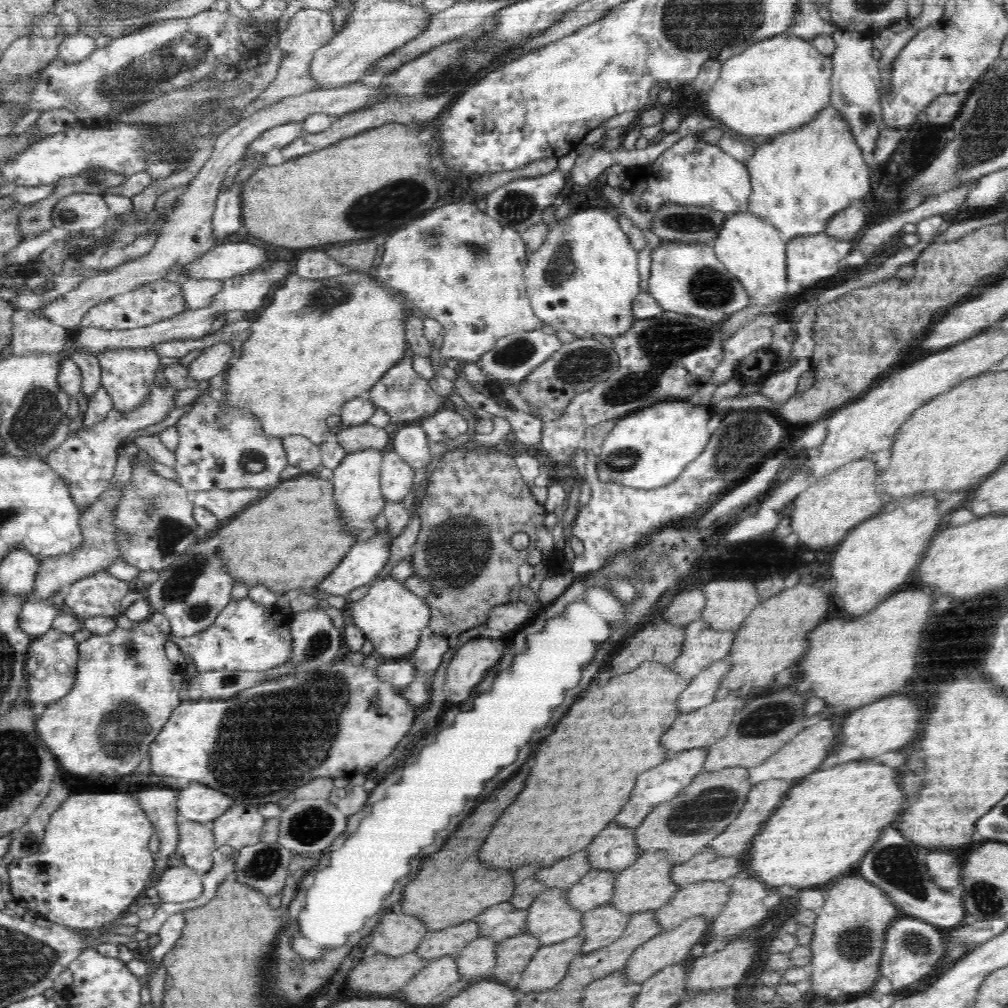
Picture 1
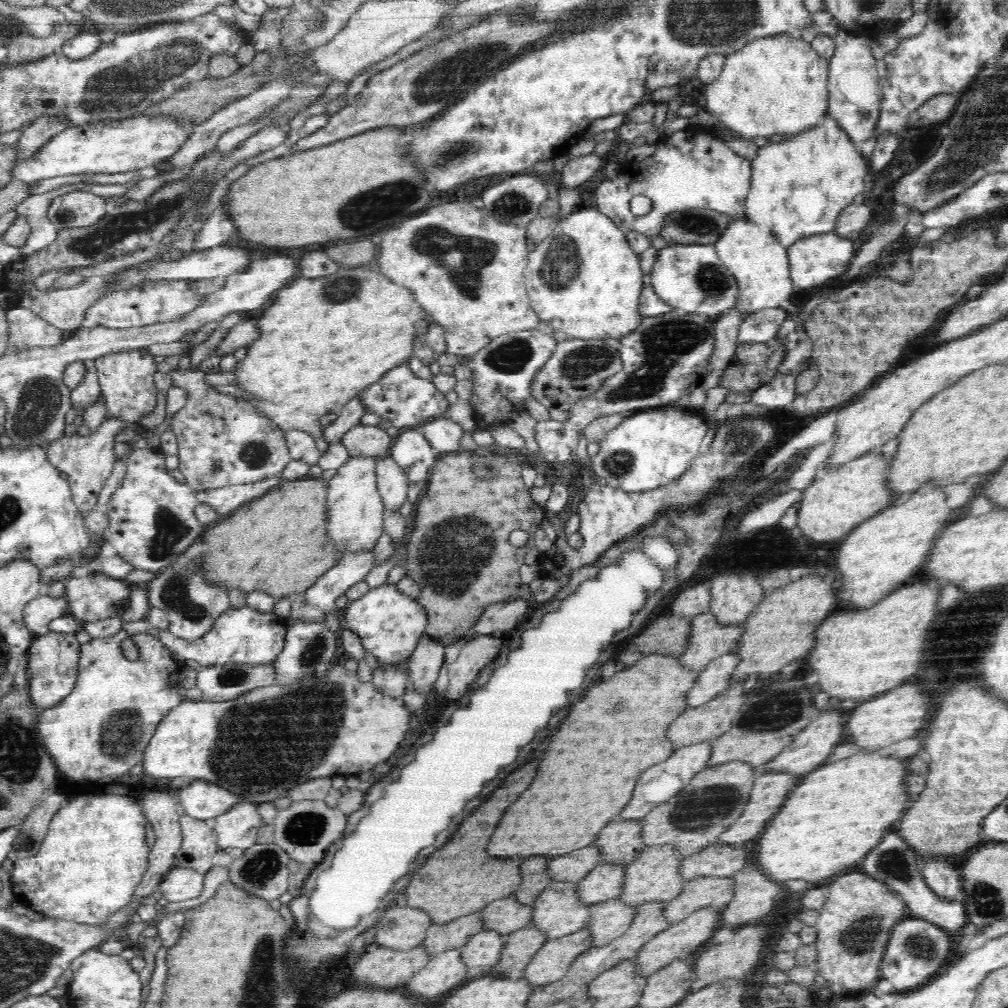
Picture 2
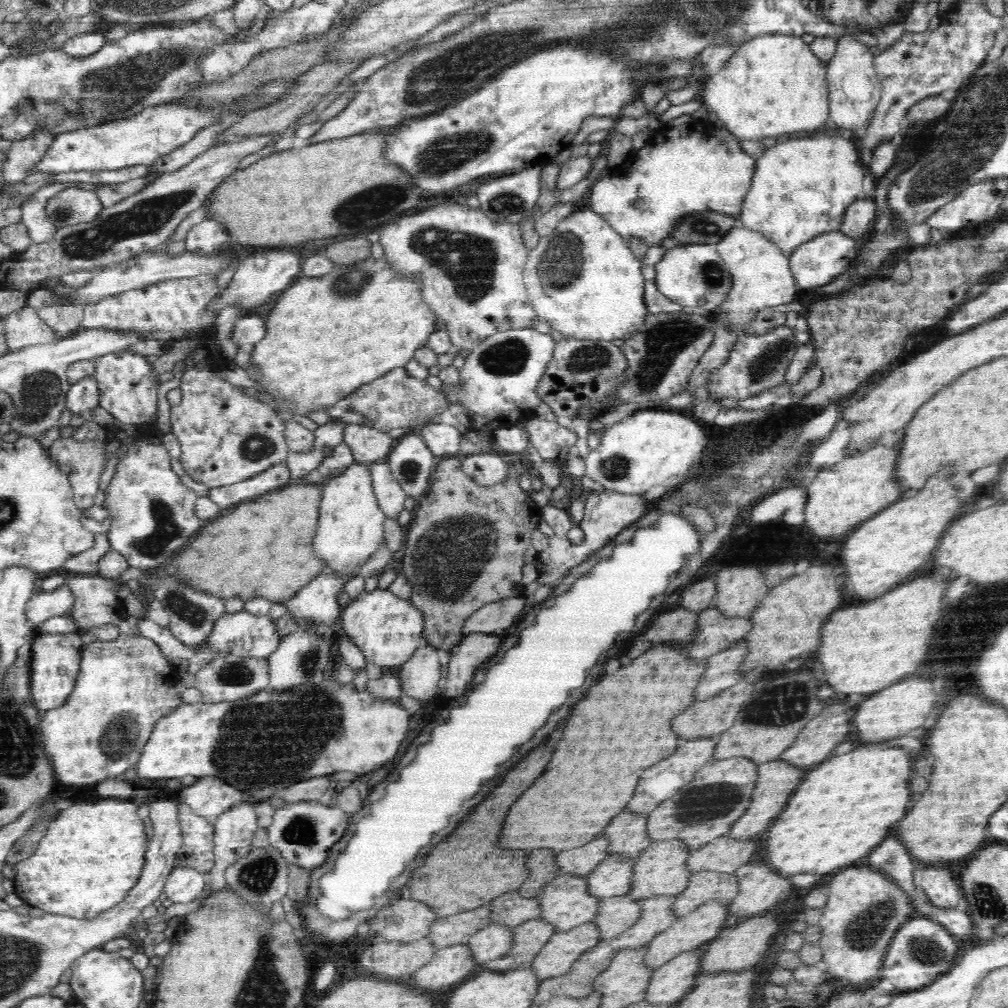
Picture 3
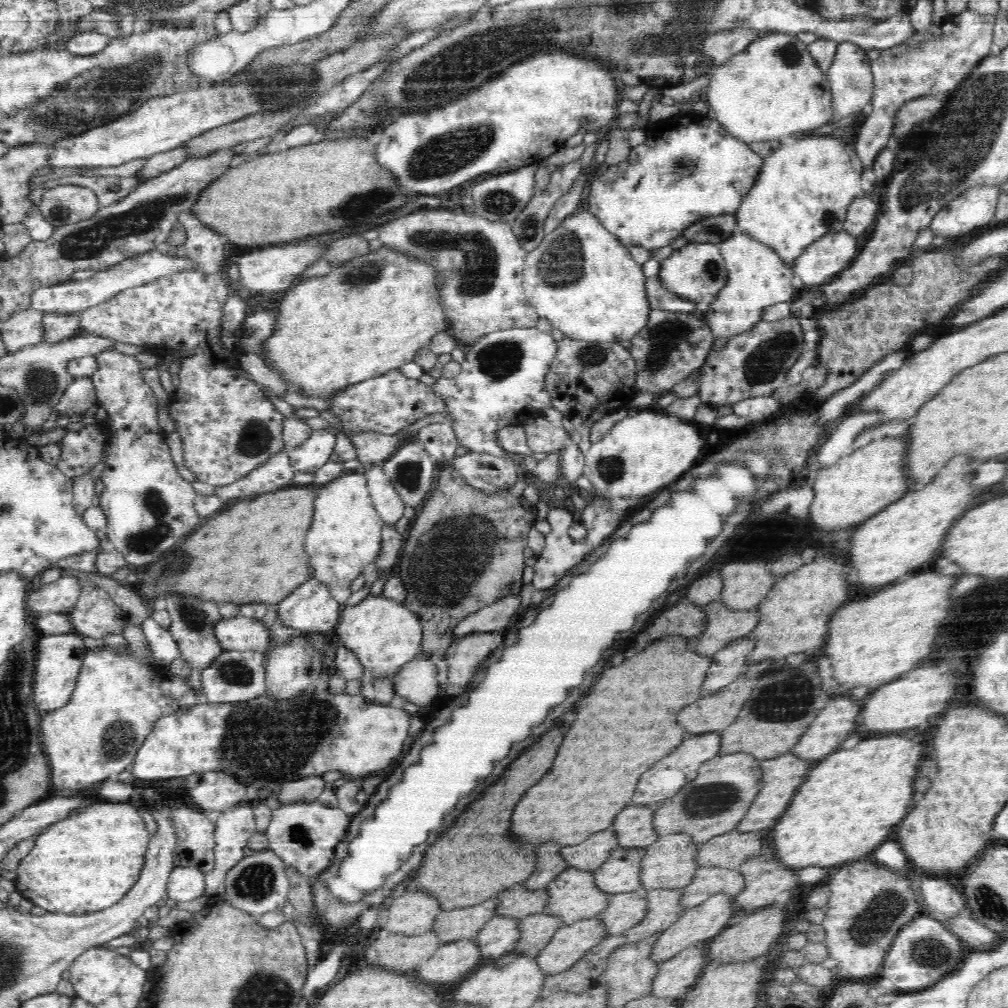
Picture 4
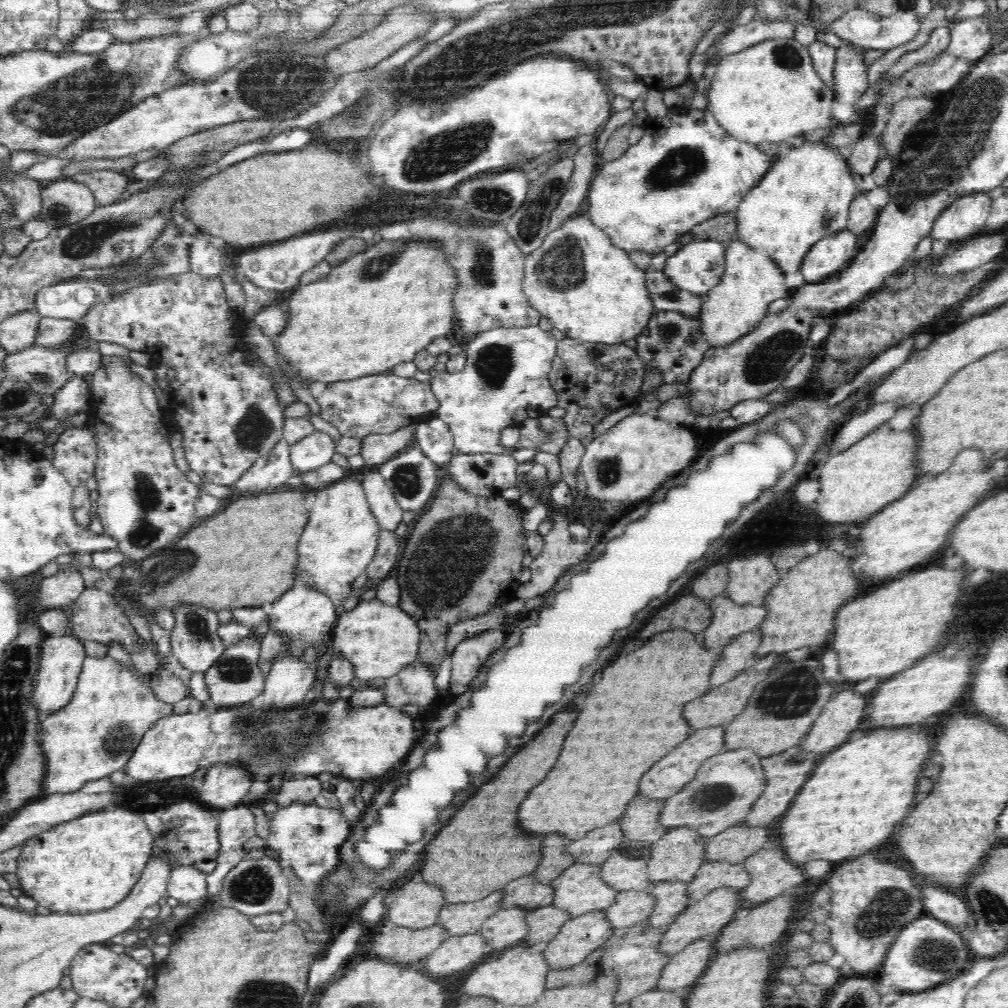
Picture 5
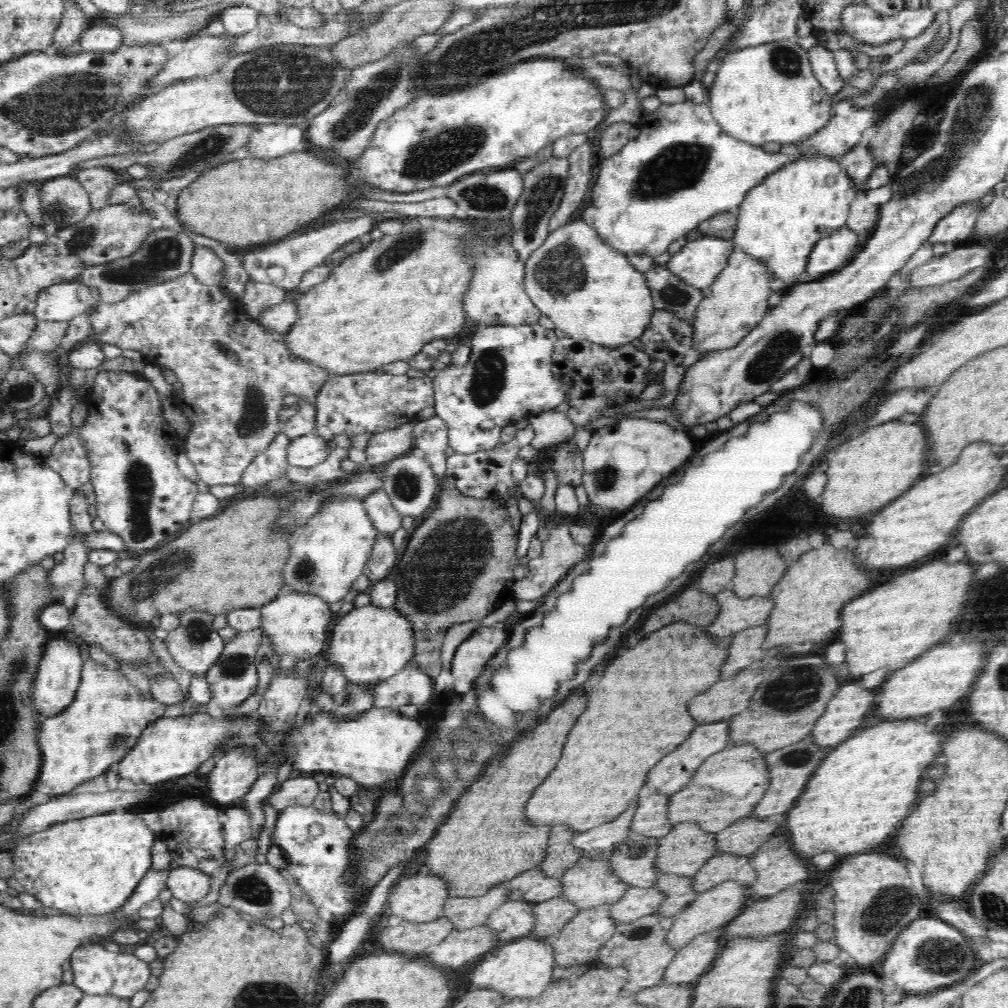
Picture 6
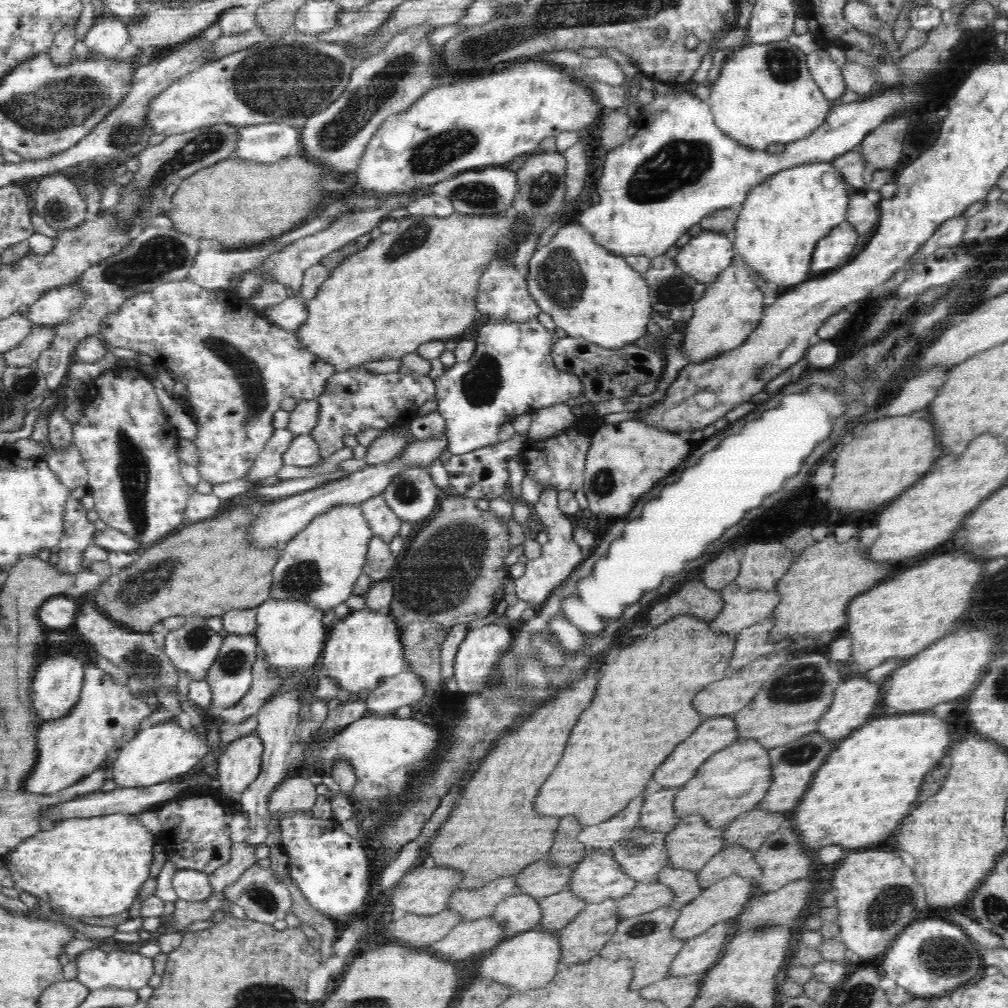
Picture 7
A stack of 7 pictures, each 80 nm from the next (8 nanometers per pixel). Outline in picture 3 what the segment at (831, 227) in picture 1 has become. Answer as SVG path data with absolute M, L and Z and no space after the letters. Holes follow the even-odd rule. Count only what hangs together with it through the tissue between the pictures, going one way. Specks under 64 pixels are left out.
M871 197L856 199L846 208L839 231L860 240L860 234L866 233L875 216L876 203L872 202Z

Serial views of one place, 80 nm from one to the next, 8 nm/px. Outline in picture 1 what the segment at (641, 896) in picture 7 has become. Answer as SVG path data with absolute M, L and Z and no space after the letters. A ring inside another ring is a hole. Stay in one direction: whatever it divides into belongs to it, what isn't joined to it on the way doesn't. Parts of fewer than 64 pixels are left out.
M610 902L584 911L583 916L581 934L585 939L582 955L610 946L623 933L632 917L628 912L620 912Z

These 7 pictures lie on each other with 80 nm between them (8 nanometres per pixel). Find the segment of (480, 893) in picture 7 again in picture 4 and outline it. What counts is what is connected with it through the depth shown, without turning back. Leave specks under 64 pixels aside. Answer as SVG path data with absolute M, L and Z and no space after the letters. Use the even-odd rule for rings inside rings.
M492 897L474 906L441 910L432 925L432 931L438 935L442 944L474 939L484 924L496 916L496 905L498 899Z

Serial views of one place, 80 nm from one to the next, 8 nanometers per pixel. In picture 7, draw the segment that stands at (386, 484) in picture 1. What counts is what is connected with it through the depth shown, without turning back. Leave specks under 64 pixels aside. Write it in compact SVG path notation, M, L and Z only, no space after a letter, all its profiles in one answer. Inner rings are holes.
M376 495L360 504L363 516L374 535L389 543L400 532L401 519L389 508L382 495Z

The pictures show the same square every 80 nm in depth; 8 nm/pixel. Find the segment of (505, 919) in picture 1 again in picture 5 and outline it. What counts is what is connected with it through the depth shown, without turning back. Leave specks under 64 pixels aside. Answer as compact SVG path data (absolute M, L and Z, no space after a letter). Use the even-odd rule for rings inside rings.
M532 874L508 882L503 888L501 908L521 908L532 911L542 906L548 906L553 901L551 883L534 881Z

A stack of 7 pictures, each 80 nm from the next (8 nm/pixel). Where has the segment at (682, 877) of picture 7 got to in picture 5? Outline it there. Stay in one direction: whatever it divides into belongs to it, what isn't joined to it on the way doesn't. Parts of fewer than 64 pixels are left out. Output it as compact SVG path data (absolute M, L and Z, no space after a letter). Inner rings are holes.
M658 882L651 888L655 896L652 915L647 918L647 924L660 928L664 924L672 924L676 917L690 904L686 888L689 882Z

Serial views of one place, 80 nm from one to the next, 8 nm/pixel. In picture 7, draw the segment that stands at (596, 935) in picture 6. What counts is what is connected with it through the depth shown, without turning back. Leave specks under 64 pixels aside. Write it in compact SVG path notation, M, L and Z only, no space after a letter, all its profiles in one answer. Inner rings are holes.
M610 898L602 900L602 902L587 904L580 914L573 918L568 926L565 926L558 932L559 943L561 948L561 957L559 962L561 967L578 964L578 962L586 962L592 960L595 956L599 956L600 949L606 944L611 936L615 933L615 928L622 918L618 917L617 899Z

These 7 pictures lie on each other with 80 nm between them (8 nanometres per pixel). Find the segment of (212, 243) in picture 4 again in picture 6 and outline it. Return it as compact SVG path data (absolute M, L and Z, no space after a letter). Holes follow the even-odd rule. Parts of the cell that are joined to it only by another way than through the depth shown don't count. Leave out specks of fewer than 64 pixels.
M205 245L196 246L192 260L191 273L207 285L218 285L223 279L224 263L221 258Z

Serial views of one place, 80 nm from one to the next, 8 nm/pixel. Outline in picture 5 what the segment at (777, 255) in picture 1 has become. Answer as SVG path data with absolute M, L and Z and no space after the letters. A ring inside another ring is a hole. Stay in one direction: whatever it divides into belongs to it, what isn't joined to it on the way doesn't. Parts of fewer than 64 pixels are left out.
M734 237L725 248L724 256L722 280L706 294L698 316L702 333L710 347L723 347L752 332L767 315L770 302L778 298L788 299L792 292L785 284L786 277L782 269L764 250L758 251Z

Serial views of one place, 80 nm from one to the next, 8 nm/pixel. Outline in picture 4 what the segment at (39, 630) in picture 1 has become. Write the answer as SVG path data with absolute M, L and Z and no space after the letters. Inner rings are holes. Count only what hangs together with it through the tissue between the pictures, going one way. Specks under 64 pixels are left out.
M64 570L62 576L52 582L41 586L28 596L25 601L28 611L44 616L50 613L65 613L76 604L80 594L79 579Z

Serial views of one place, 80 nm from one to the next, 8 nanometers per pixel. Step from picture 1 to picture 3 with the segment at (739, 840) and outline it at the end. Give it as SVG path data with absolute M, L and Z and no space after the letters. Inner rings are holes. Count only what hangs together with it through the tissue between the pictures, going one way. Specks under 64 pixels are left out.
M779 759L760 764L758 768L759 775L751 794L751 803L748 805L746 812L736 820L732 828L727 832L726 835L730 838L751 838L758 832L768 830L774 819L783 811L788 798L798 788L798 784L802 782L802 776L804 776L802 768L798 770L797 766Z

